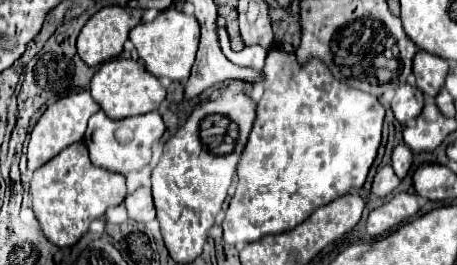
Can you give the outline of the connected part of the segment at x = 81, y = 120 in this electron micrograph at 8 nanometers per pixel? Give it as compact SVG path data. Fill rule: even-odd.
M81 91L81 93L75 93L71 97L65 97L65 99L59 99L57 103L49 105L45 109L45 113L39 117L37 125L33 127L31 135L29 135L29 145L27 145L27 167L29 171L35 171L39 169L41 165L45 165L49 159L53 159L57 153L61 153L65 147L81 141L85 129L87 129L87 121L93 113L99 111L99 105L93 101L91 93L89 91Z

